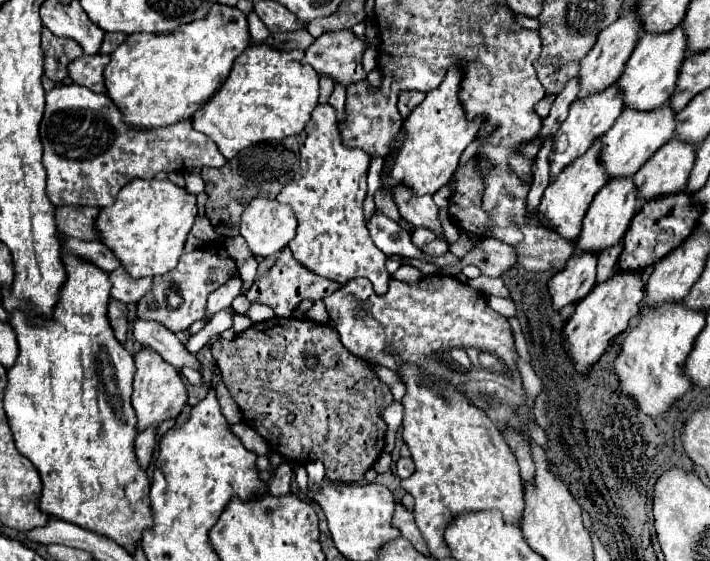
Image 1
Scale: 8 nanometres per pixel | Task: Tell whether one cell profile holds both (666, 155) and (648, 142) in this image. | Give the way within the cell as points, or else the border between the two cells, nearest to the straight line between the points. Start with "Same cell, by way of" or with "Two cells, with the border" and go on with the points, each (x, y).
Two cells, with the border (633, 177), (661, 146), (674, 139)

